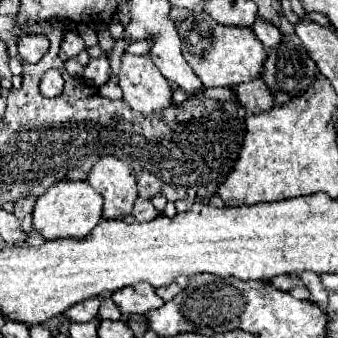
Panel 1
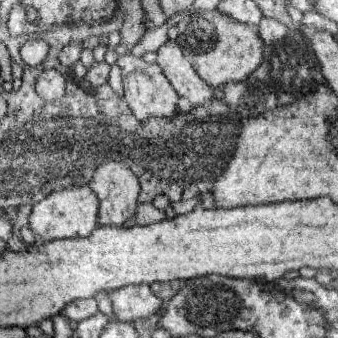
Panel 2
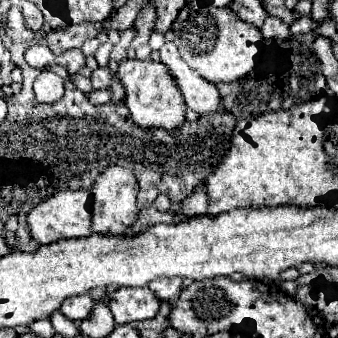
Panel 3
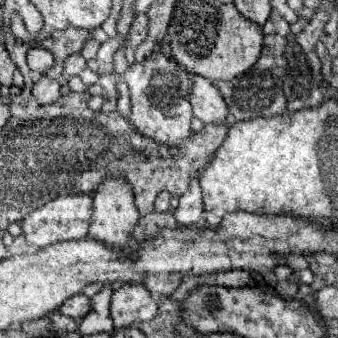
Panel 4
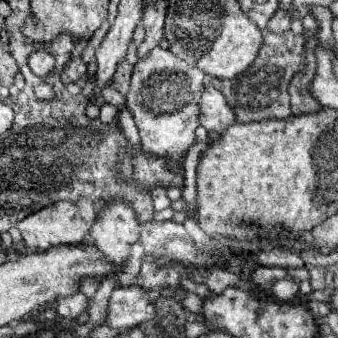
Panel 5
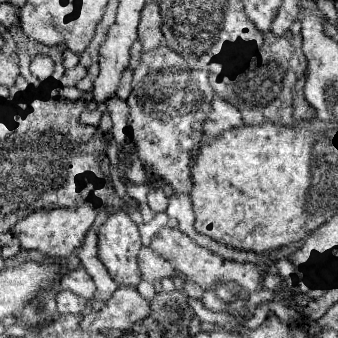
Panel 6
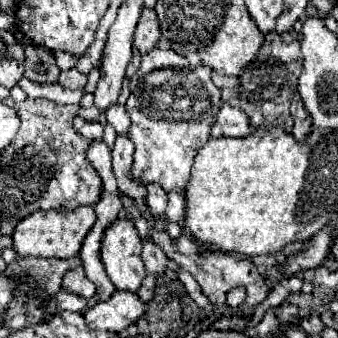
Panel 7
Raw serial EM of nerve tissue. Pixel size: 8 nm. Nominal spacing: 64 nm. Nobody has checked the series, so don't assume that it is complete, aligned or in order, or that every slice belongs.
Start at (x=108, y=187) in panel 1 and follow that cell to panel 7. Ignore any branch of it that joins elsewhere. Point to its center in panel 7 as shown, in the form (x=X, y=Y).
(x=121, y=250)

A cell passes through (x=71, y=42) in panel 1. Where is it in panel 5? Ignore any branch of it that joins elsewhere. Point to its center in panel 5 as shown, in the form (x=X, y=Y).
(x=76, y=69)

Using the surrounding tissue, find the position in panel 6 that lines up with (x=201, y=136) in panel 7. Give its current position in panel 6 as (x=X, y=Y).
(x=201, y=136)

